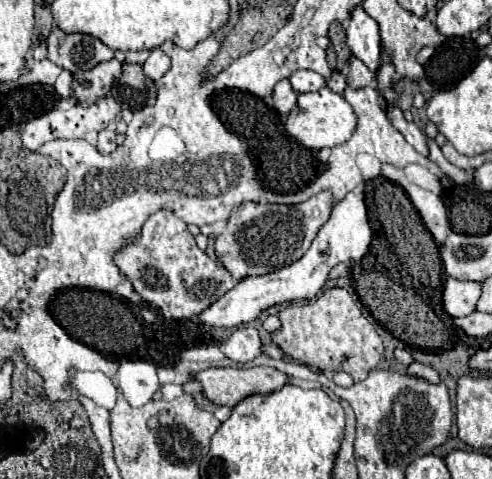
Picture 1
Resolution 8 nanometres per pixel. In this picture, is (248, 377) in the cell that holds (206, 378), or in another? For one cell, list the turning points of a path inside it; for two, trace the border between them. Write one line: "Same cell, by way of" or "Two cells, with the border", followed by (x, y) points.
Same cell, by way of (226, 383)

